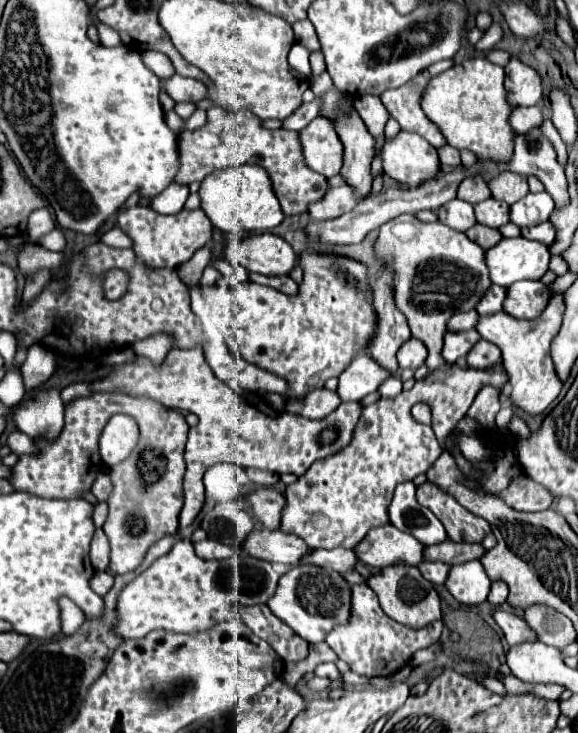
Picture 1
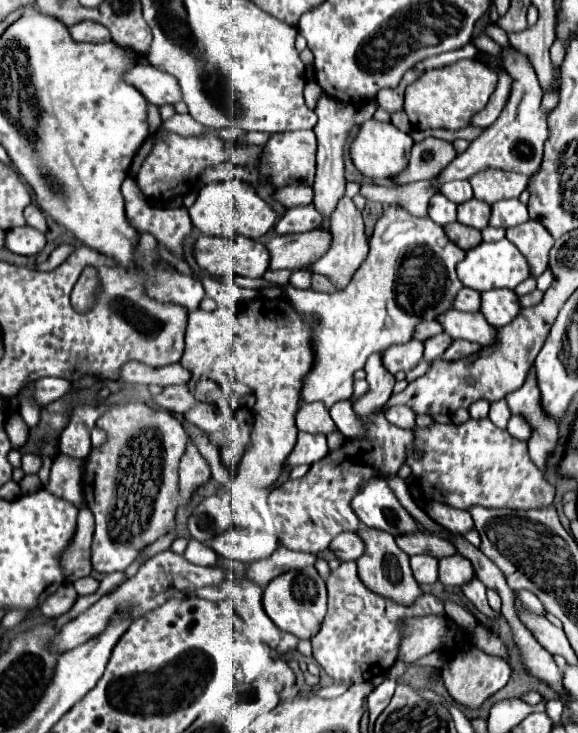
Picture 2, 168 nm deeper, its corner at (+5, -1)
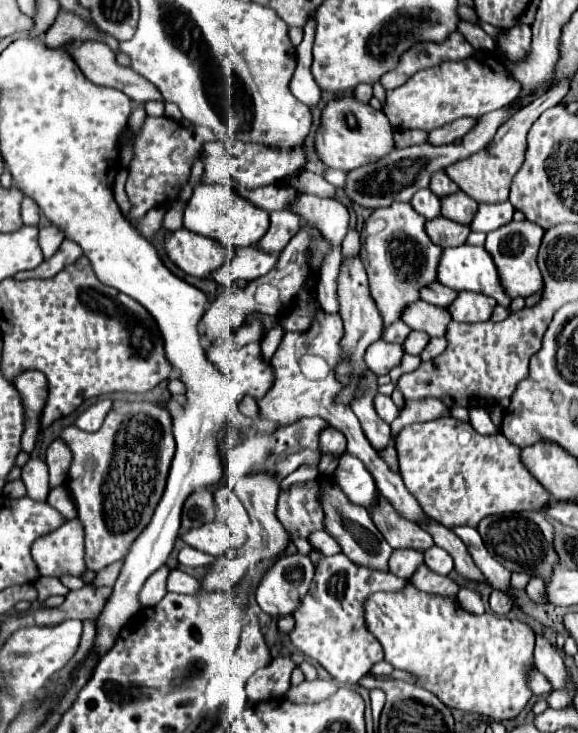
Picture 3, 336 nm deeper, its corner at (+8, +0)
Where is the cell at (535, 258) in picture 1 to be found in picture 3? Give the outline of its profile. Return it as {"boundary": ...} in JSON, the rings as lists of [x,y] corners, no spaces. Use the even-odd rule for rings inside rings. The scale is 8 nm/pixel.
{"boundary":[[[459,245],[453,249],[445,249],[441,255],[441,263],[437,269],[437,279],[439,283],[455,289],[455,291],[475,291],[475,293],[483,293],[489,297],[495,297],[497,303],[504,307],[509,307],[511,297],[507,295],[505,287],[501,285],[499,273],[497,273],[497,265],[493,261],[493,257],[489,255],[489,251],[485,247],[475,247],[475,245]]]}

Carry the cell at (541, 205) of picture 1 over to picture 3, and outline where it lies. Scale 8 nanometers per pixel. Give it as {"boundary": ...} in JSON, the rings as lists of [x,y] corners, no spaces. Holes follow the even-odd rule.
{"boundary":[[[509,201],[505,203],[481,203],[479,205],[479,211],[471,223],[471,231],[483,231],[483,233],[489,233],[505,223],[509,223],[513,219],[513,205]]]}

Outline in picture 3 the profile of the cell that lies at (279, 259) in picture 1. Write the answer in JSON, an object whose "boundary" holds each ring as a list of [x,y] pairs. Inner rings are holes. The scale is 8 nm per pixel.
{"boundary":[[[185,227],[165,237],[165,249],[171,261],[193,277],[209,277],[233,257],[233,251],[223,243],[191,233]]]}

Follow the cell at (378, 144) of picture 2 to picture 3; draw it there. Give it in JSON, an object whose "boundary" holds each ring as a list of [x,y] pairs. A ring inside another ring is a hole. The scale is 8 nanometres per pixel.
{"boundary":[[[343,97],[331,101],[323,109],[321,127],[315,135],[315,149],[327,167],[347,173],[389,155],[395,149],[393,127],[383,111],[377,111],[371,105],[357,101],[355,97]]]}

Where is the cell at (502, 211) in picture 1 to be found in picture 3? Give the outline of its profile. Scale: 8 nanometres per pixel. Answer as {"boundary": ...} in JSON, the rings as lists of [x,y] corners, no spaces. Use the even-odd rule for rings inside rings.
{"boundary":[[[459,191],[459,195],[447,195],[445,199],[441,199],[441,213],[443,217],[457,221],[461,225],[471,225],[475,213],[477,213],[479,203],[475,199],[471,199],[469,195],[465,195],[463,191]]]}

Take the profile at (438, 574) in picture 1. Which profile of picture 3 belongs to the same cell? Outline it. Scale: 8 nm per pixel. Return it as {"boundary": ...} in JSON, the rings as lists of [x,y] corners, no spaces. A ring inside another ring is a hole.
{"boundary":[[[415,549],[393,551],[393,559],[389,561],[391,573],[397,577],[403,577],[403,579],[411,579],[419,565],[423,565],[423,553],[415,551]]]}

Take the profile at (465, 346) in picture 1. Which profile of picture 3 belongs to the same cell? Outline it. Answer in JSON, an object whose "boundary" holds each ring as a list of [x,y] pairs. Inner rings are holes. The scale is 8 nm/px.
{"boundary":[[[413,331],[413,335],[409,335],[409,339],[405,341],[405,353],[409,355],[421,355],[421,351],[427,347],[429,343],[429,335],[425,335],[423,331]]]}

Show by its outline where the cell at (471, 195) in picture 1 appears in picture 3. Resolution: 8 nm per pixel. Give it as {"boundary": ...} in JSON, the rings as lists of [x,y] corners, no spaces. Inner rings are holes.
{"boundary":[[[437,171],[437,175],[433,175],[429,189],[431,189],[437,197],[441,197],[441,199],[447,197],[447,195],[453,195],[453,193],[461,191],[461,189],[457,187],[457,183],[453,183],[443,171]]]}

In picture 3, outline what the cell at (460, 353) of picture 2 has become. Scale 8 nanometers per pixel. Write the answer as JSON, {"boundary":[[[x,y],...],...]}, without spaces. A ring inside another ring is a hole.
{"boundary":[[[445,337],[431,339],[431,341],[429,341],[429,347],[425,347],[425,351],[421,353],[421,359],[423,359],[423,361],[435,359],[435,357],[441,355],[445,349],[447,349],[447,339],[445,339]]]}

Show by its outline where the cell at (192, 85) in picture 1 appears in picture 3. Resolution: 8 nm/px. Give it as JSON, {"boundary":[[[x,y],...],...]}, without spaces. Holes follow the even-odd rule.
{"boundary":[[[85,41],[85,43],[69,43],[69,45],[65,45],[65,49],[73,55],[73,59],[77,61],[77,65],[81,67],[81,71],[85,73],[85,77],[89,81],[93,81],[97,85],[119,89],[139,105],[143,105],[147,101],[163,101],[161,91],[157,91],[157,87],[153,87],[153,83],[149,83],[149,79],[145,79],[143,75],[133,71],[133,67],[123,67],[117,63],[115,53],[109,49],[109,45],[99,43],[99,41]]]}

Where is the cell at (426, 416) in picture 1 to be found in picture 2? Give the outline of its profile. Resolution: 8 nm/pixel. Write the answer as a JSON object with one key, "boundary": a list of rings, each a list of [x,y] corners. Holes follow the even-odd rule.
{"boundary":[[[390,406],[390,408],[386,408],[386,416],[388,416],[388,422],[396,424],[398,428],[412,430],[416,426],[416,422],[414,422],[416,414],[408,406]]]}

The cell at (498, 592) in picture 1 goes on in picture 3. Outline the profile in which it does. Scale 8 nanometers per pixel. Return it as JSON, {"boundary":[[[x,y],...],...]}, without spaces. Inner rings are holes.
{"boundary":[[[491,591],[489,607],[497,615],[507,615],[513,609],[513,601],[509,599],[509,595],[501,595],[501,591]]]}

